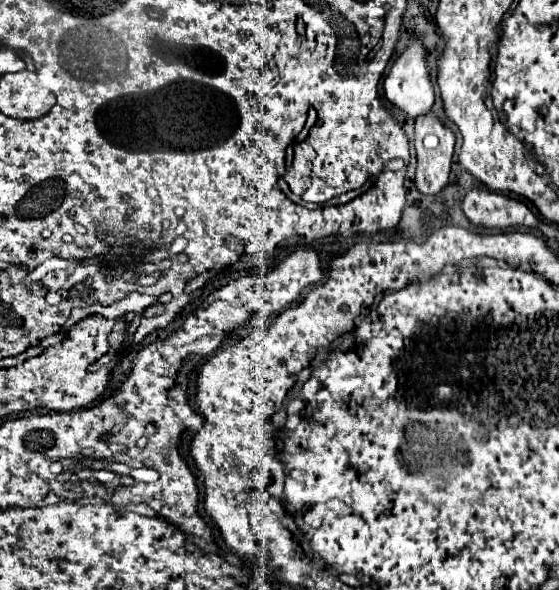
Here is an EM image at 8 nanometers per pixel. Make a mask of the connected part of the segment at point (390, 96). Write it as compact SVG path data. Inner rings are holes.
M411 39L409 47L403 51L403 55L393 63L389 75L385 77L383 89L385 89L387 101L391 105L395 105L399 111L403 111L413 121L421 115L427 115L427 111L431 111L435 95L433 95L433 85L429 81L429 69L425 63L425 47L419 39Z

